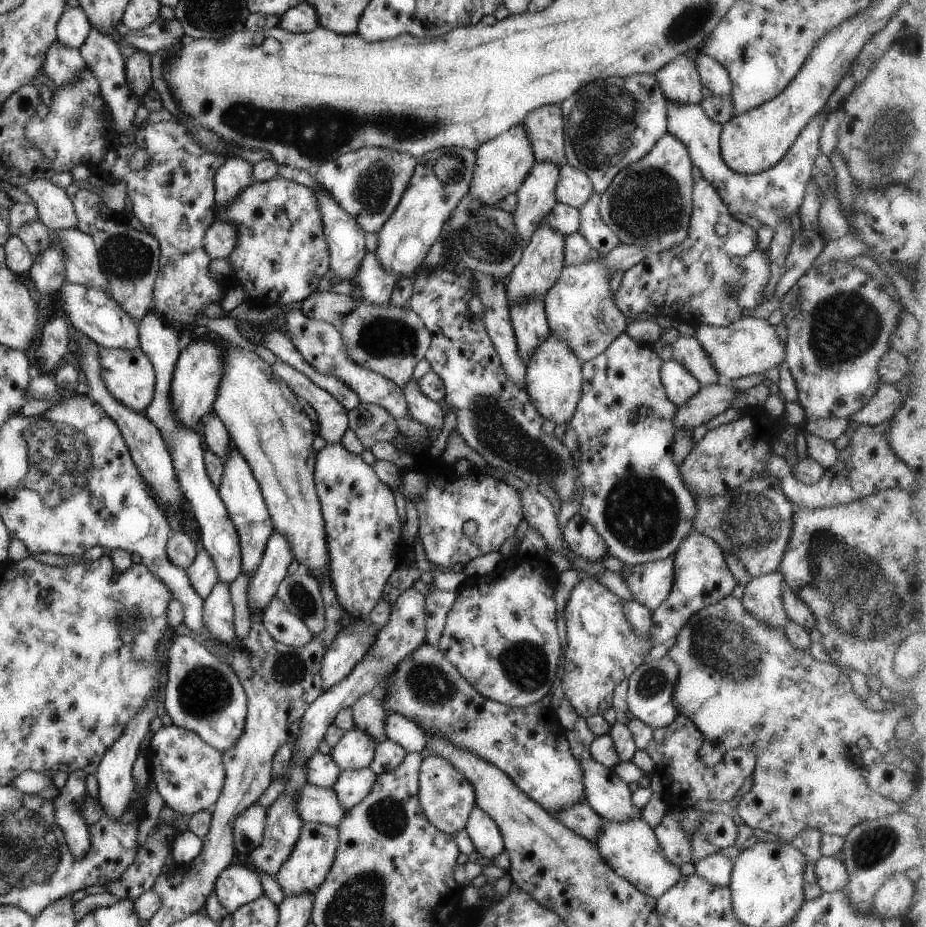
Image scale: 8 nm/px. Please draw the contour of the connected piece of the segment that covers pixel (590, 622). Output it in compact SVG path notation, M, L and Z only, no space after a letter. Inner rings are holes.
M593 577L579 578L569 592L563 610L567 645L563 650L562 681L565 699L583 719L592 715L602 716L612 706L613 692L637 666L644 664L645 657L654 646L649 634L646 639L633 630L624 614L623 603Z

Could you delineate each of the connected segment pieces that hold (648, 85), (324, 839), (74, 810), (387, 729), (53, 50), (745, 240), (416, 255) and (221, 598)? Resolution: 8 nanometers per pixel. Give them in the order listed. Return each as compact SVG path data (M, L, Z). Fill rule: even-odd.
M636 73L589 82L559 103L566 162L589 178L594 193L601 195L619 170L642 158L666 134L664 100L653 75Z
M303 821L299 837L294 843L289 857L281 864L279 871L273 877L283 895L295 896L308 891L315 892L323 883L333 863L337 842L337 827Z
M80 771L67 775L65 785L52 800L54 805L54 822L63 830L63 835L75 859L79 859L89 846L85 824L78 816L78 802L85 794L85 774Z
M385 712L383 731L386 739L398 743L406 753L419 753L426 746L426 739L419 726L401 714Z
M57 40L51 42L46 49L40 67L56 86L70 83L82 69L85 69L85 64L79 50L67 47Z
M703 178L694 183L691 199L692 210L685 238L668 250L647 255L637 265L624 272L619 288L613 295L613 301L626 318L649 314L653 317L663 315L665 318L693 326L705 324L725 327L742 317L743 312L753 310L762 302L770 278L770 260L768 254L759 249L756 230L736 220L721 201L713 185ZM715 224L725 225L727 234L719 236L715 232Z
M440 147L418 159L397 207L376 233L374 254L381 266L401 276L411 274L421 265L428 249L443 236L451 212L468 194L474 163L474 151L460 147Z
M218 581L202 605L202 622L214 638L227 645L236 642L234 634L234 611L229 586Z

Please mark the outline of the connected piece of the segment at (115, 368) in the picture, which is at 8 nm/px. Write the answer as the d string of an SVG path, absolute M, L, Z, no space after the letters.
M137 347L135 349L100 348L101 375L105 387L118 402L137 413L143 413L151 403L155 376L147 356Z

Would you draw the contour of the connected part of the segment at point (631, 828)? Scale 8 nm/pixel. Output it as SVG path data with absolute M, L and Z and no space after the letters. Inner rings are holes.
M641 818L622 822L602 819L593 844L605 865L609 866L614 874L652 898L657 899L664 894L681 877L679 867L665 861L657 845L654 830Z

